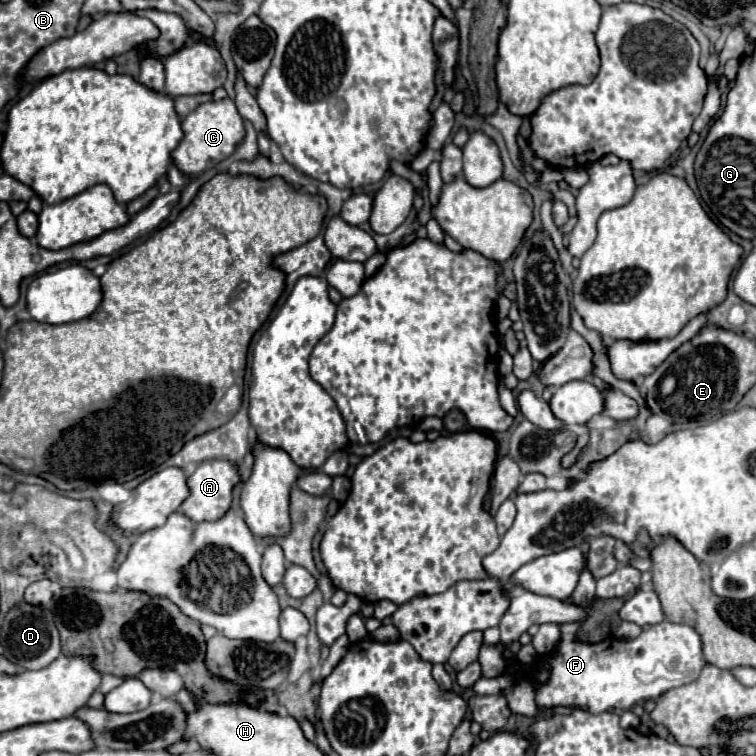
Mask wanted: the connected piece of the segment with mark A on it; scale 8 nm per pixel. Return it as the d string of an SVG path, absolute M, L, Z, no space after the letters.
M211 458L203 460L197 470L187 478L187 488L189 488L189 498L181 504L181 512L191 520L191 522L213 522L219 520L231 506L231 494L233 486L239 482L237 468L223 458Z

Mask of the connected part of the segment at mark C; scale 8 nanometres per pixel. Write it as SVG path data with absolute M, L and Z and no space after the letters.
M223 98L223 100L211 100L207 104L199 104L199 108L195 108L189 116L183 118L183 132L185 138L181 140L181 144L175 148L173 152L173 162L175 166L189 176L197 176L203 170L207 170L207 166L215 166L221 160L229 158L237 144L243 142L245 138L245 126L243 126L243 118L237 112L237 106L231 98Z

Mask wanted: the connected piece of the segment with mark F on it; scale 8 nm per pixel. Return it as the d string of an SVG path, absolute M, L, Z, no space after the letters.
M659 622L655 626L645 628L633 640L603 640L599 644L581 644L575 640L579 624L561 624L561 642L551 654L551 676L549 680L537 688L537 704L539 706L579 706L591 710L591 714L601 714L607 710L631 710L637 702L655 700L663 692L691 684L699 678L699 672L707 666L703 656L701 638L695 628L687 624L673 624L673 622Z

